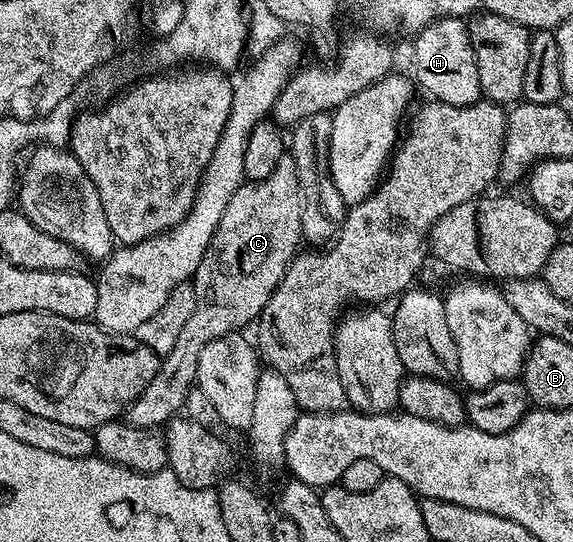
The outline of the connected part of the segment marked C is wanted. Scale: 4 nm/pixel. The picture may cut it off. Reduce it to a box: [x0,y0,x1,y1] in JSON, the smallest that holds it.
[124,155,303,430]

